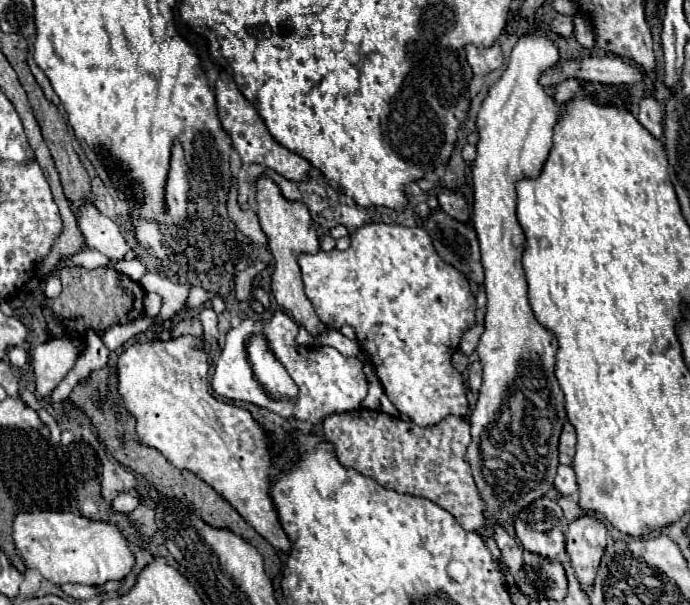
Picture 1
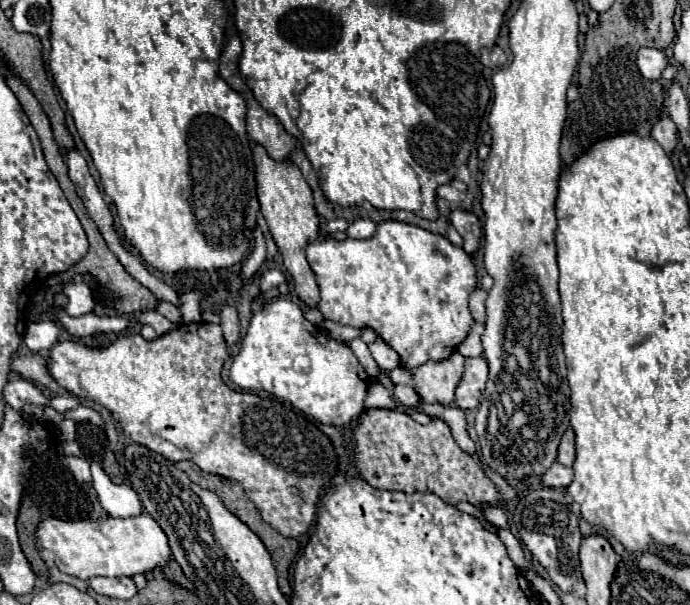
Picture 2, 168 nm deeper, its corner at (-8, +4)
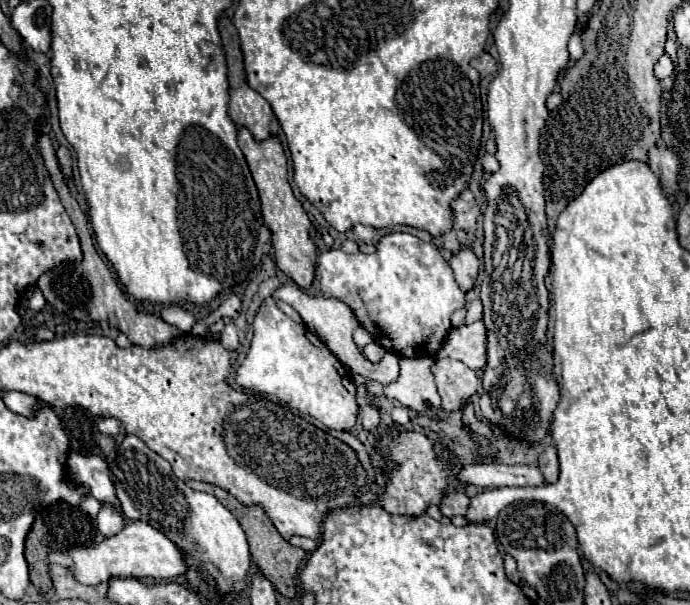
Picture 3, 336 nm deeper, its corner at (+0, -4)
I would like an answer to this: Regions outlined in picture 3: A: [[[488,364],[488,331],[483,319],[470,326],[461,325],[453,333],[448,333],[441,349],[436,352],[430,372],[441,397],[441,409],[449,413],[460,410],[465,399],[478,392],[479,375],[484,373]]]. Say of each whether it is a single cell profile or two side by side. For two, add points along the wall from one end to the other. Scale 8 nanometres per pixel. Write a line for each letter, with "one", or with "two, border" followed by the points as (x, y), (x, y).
A: two, border (435, 357), (453, 357), (462, 361), (479, 374)

